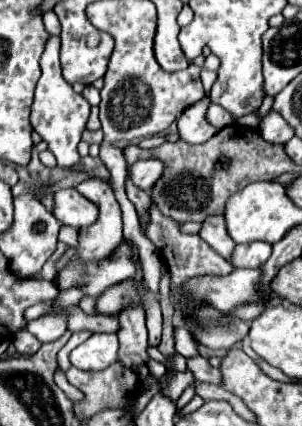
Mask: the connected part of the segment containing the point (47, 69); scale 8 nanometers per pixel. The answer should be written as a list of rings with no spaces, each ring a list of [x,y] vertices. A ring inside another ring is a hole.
[[[50,36],[48,44],[46,44],[46,50],[40,58],[42,76],[36,84],[30,122],[32,122],[32,128],[42,136],[42,140],[48,142],[48,150],[56,156],[58,166],[60,168],[72,168],[80,162],[76,146],[82,138],[82,132],[86,130],[86,122],[88,122],[88,116],[90,116],[90,104],[84,100],[82,94],[76,94],[72,90],[72,86],[62,78],[58,52],[60,52],[60,38]]]

